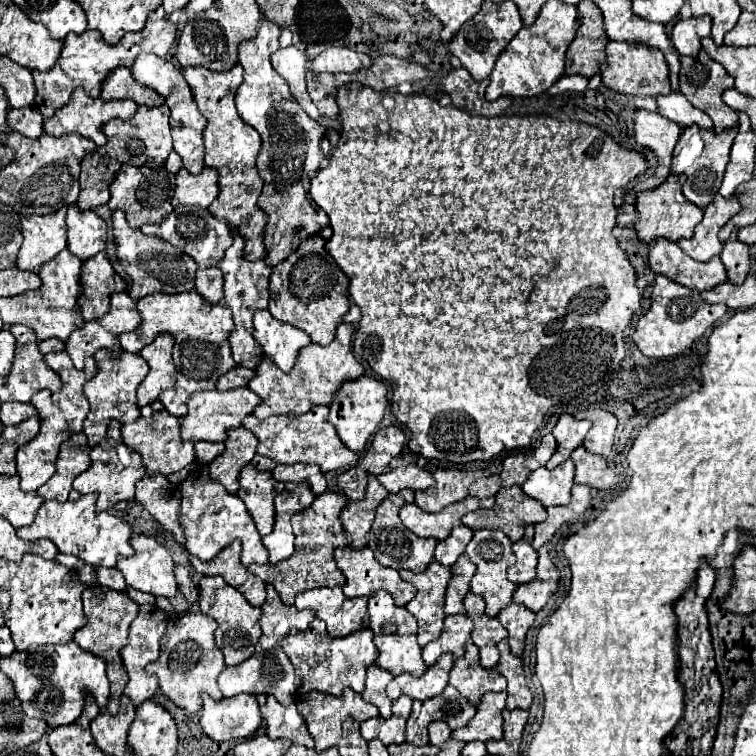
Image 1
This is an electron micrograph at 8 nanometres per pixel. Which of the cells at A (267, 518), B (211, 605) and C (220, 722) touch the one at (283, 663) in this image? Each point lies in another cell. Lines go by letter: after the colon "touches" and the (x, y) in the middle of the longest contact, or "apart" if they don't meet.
A: apart
B: touches (243, 660)
C: touches (239, 693)

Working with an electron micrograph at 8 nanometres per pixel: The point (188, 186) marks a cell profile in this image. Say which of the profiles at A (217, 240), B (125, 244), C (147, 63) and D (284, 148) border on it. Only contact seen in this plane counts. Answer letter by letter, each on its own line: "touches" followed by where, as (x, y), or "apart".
A: touches (192, 205)
B: apart
C: touches (193, 173)
D: apart

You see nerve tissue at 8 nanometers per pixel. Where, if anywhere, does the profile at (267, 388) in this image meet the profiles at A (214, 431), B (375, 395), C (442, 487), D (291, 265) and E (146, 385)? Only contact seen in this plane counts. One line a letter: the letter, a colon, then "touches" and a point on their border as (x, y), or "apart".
A: touches (257, 395)
B: touches (342, 385)
C: apart
D: touches (331, 340)
E: apart

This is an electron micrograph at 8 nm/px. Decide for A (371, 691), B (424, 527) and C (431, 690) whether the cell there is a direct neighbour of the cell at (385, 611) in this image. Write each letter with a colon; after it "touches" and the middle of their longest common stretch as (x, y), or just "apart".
A: touches (384, 669)
B: apart
C: touches (412, 675)

